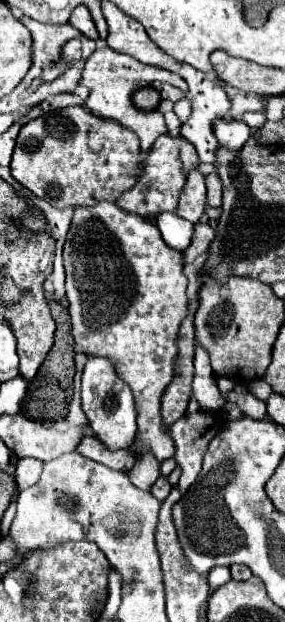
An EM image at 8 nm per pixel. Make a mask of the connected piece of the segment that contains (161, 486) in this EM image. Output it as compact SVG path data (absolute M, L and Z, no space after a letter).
M159 476L157 482L151 486L151 494L153 494L157 500L163 500L163 498L169 494L169 482L167 482L167 478Z

